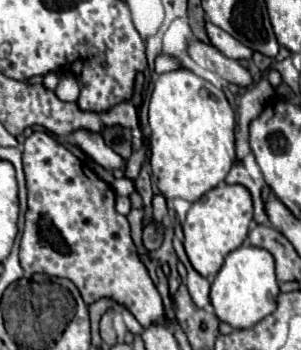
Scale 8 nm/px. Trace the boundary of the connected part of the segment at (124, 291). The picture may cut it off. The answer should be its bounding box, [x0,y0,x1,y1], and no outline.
[20,132,170,328]

